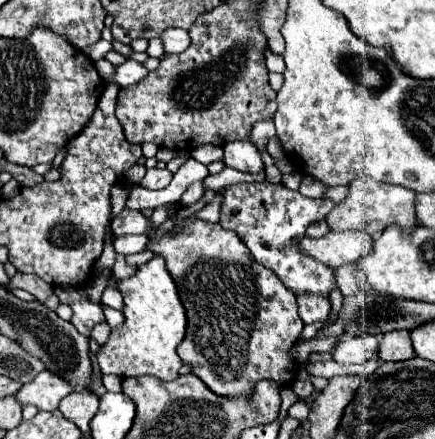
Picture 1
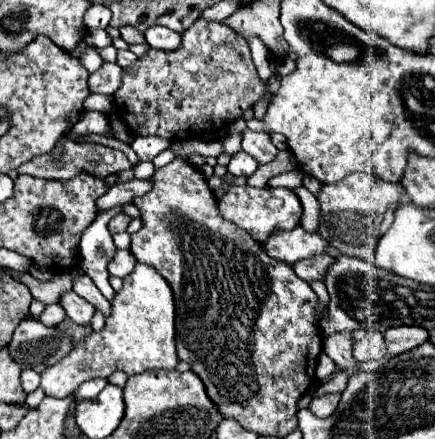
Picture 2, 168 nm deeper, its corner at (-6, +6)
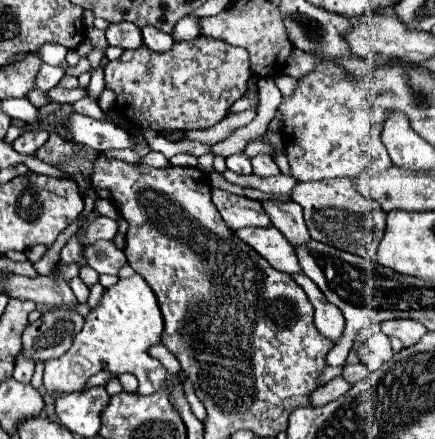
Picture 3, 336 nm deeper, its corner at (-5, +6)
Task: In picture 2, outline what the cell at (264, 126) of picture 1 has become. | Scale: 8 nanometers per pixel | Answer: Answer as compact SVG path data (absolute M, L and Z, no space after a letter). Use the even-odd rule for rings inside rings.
M244 130L244 140L242 140L242 150L248 152L258 164L268 164L276 158L278 150L270 142L270 134L264 132L252 132Z

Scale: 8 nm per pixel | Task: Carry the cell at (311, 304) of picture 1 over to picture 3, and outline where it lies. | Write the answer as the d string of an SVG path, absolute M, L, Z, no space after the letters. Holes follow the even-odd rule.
M265 200L263 208L267 208L267 214L273 220L273 226L283 232L283 236L297 248L307 246L311 242L311 236L307 232L305 220L303 220L303 208L297 202L277 202L277 200Z

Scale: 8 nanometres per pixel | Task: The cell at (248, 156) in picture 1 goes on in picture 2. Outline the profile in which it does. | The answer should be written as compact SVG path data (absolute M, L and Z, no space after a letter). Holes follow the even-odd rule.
M240 150L238 154L234 154L232 160L230 160L230 164L228 164L228 172L230 174L234 174L234 176L246 176L246 178L252 176L256 172L256 168L258 168L258 162L250 154L246 154L244 150Z

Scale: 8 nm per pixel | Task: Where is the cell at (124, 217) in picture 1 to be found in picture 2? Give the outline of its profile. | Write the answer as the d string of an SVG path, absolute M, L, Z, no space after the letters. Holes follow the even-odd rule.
M116 214L110 222L108 222L108 230L110 232L124 232L126 230L126 226L128 226L128 222L130 222L130 216L126 216L126 214Z

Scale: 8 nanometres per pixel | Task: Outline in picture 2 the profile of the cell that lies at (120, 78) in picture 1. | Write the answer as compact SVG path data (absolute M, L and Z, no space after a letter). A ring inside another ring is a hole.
M102 64L96 72L90 74L88 86L92 88L92 94L114 94L120 86L120 76L122 68L118 64Z

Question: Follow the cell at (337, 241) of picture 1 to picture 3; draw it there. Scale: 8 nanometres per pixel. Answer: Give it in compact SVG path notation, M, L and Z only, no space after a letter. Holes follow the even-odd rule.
M273 226L273 228L243 228L235 232L243 242L251 244L273 268L285 274L302 272L297 254L289 240Z

